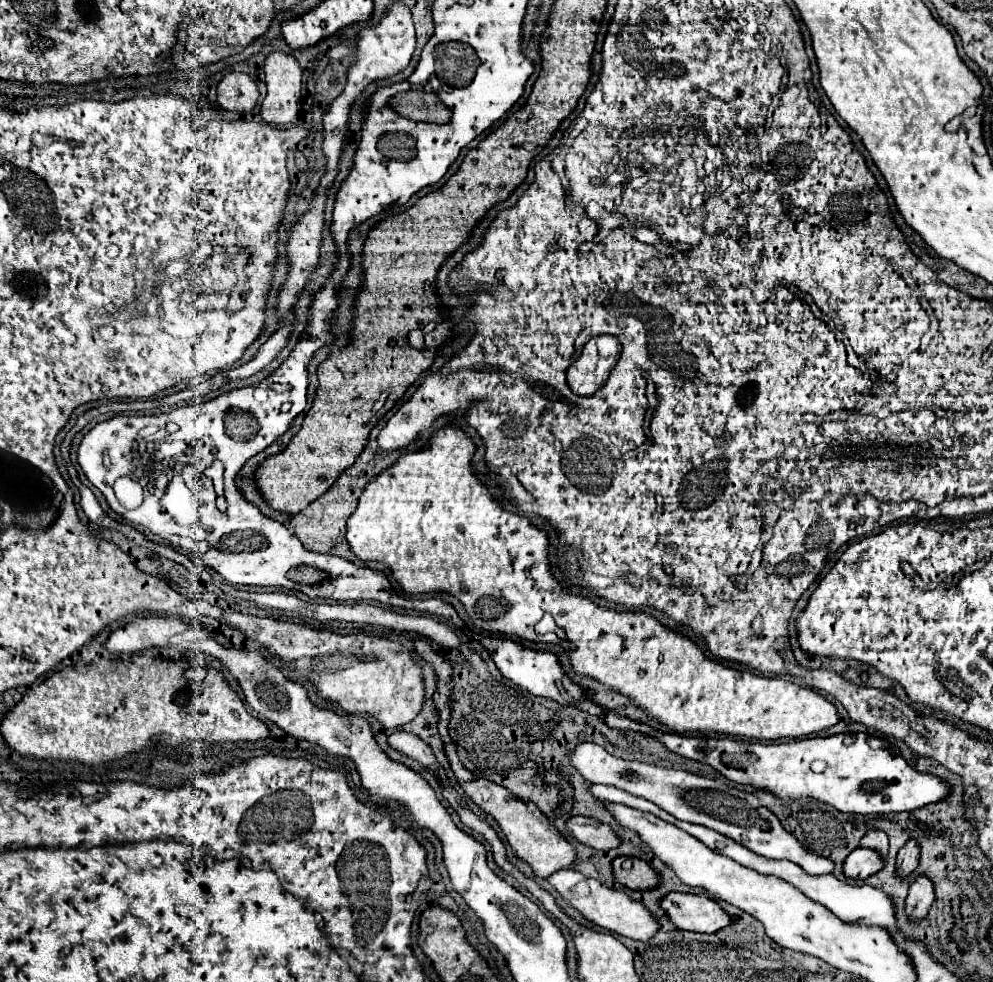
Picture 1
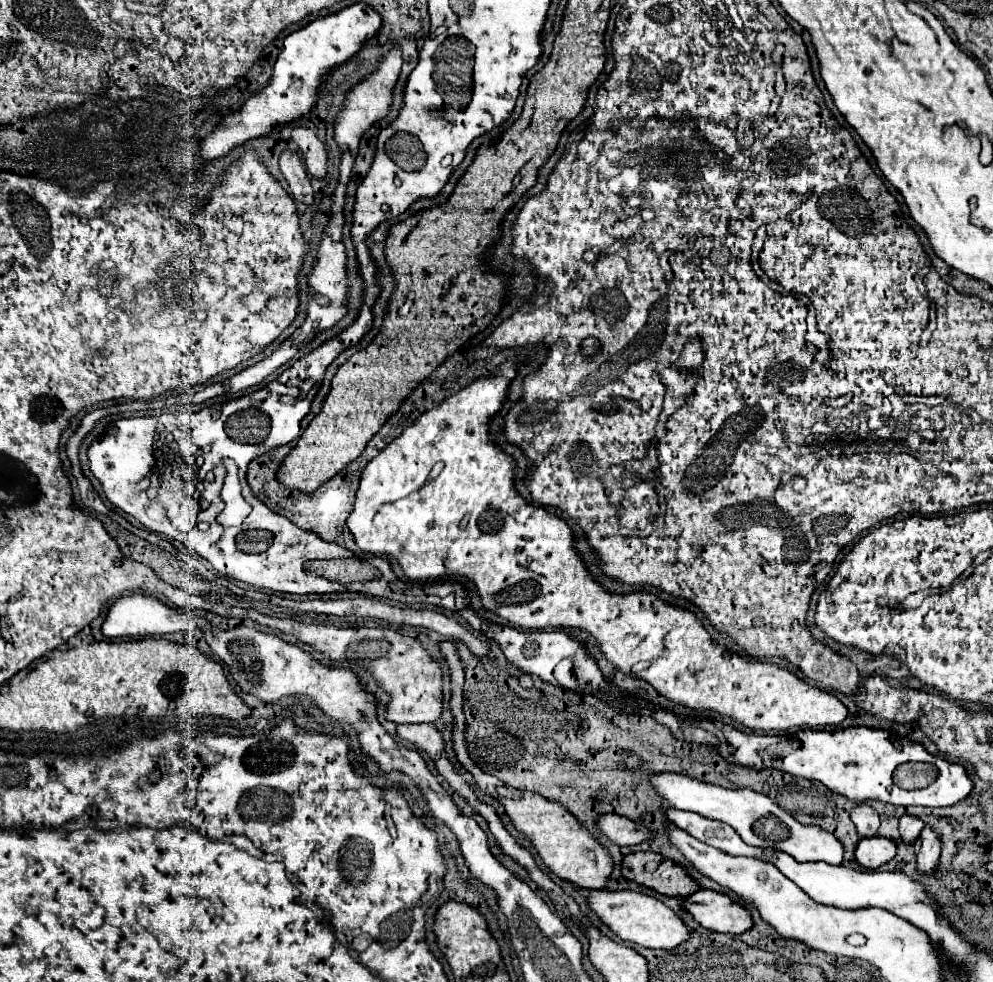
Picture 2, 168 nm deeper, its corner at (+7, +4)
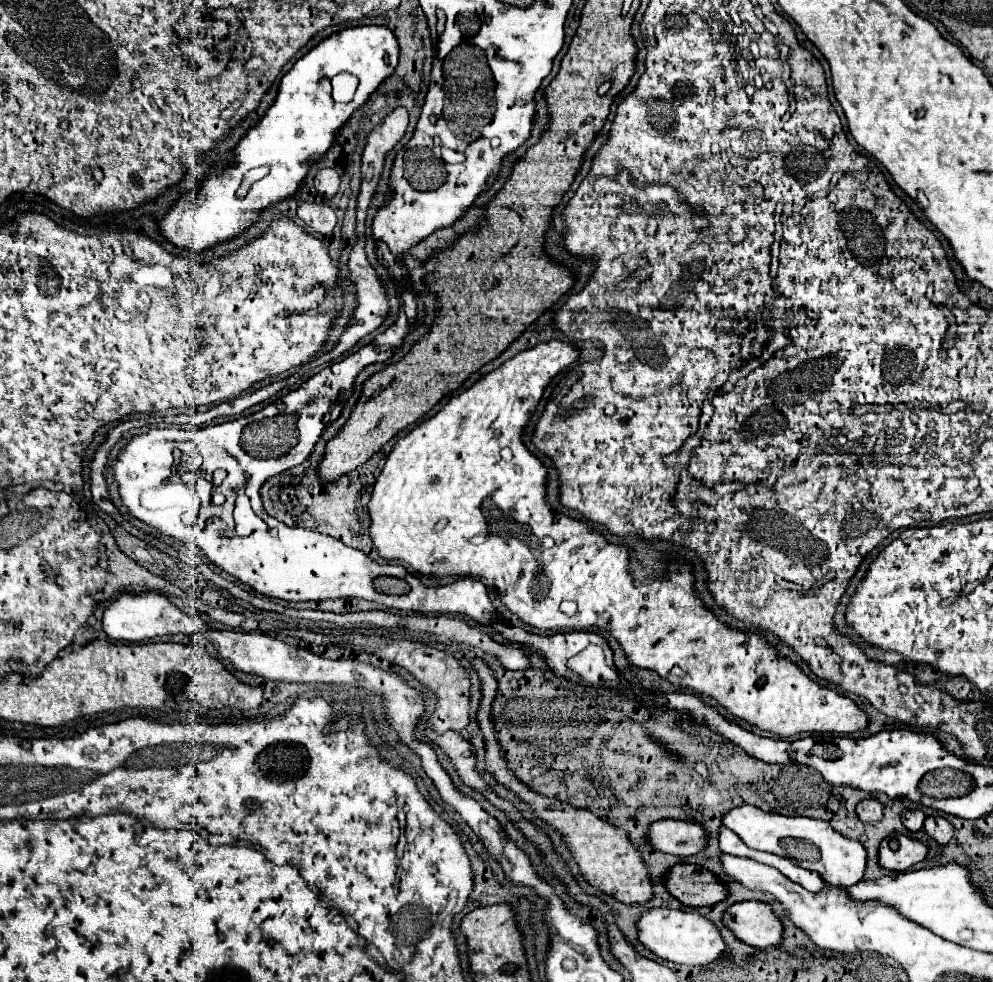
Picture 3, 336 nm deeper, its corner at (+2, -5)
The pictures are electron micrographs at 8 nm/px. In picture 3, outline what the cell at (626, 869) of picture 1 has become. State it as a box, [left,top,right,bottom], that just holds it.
[665,864,729,906]

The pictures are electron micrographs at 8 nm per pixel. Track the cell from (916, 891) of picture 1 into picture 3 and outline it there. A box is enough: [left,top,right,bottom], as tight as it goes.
[925,816,953,844]

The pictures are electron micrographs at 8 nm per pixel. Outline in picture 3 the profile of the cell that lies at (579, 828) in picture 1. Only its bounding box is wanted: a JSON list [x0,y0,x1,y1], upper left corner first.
[649,820,707,856]

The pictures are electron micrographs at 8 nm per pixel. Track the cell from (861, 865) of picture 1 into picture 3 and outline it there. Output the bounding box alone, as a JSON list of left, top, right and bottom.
[879,834,929,872]

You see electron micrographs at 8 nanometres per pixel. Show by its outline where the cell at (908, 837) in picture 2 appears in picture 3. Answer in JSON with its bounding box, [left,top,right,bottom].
[901,810,925,832]

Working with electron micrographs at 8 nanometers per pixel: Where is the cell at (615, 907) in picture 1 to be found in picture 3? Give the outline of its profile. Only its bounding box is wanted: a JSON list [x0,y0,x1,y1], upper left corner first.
[637,908,727,966]

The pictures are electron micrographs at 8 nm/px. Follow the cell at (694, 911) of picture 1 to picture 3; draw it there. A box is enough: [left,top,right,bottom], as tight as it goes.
[725,902,783,948]

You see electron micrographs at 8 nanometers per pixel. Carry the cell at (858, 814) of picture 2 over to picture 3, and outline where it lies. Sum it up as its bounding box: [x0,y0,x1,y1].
[857,798,883,822]

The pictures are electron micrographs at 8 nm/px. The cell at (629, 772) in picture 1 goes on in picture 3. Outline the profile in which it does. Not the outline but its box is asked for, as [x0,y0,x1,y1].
[725,806,867,886]

